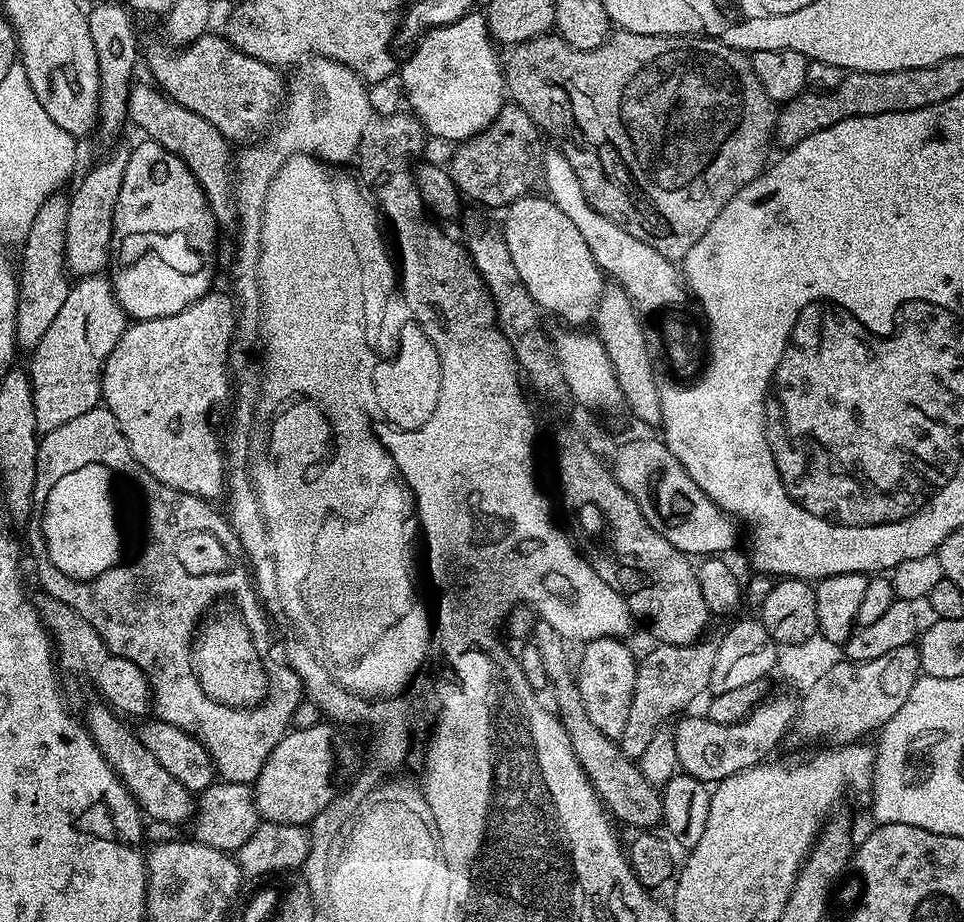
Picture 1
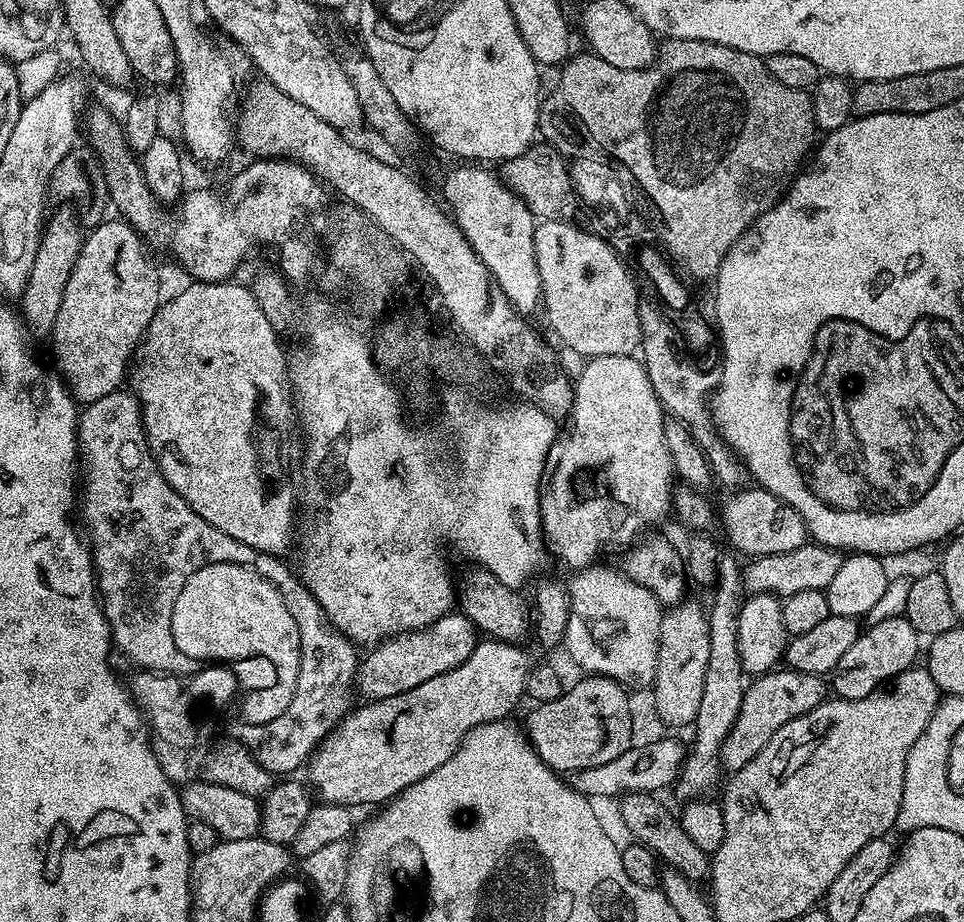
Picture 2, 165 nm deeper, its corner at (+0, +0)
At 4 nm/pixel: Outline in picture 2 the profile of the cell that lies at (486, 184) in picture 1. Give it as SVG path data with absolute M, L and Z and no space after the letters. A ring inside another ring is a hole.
M538 142L527 149L524 155L505 161L500 169L501 179L516 196L527 203L527 208L539 221L573 221L580 212L579 196L572 184L571 171L563 155L547 142Z

